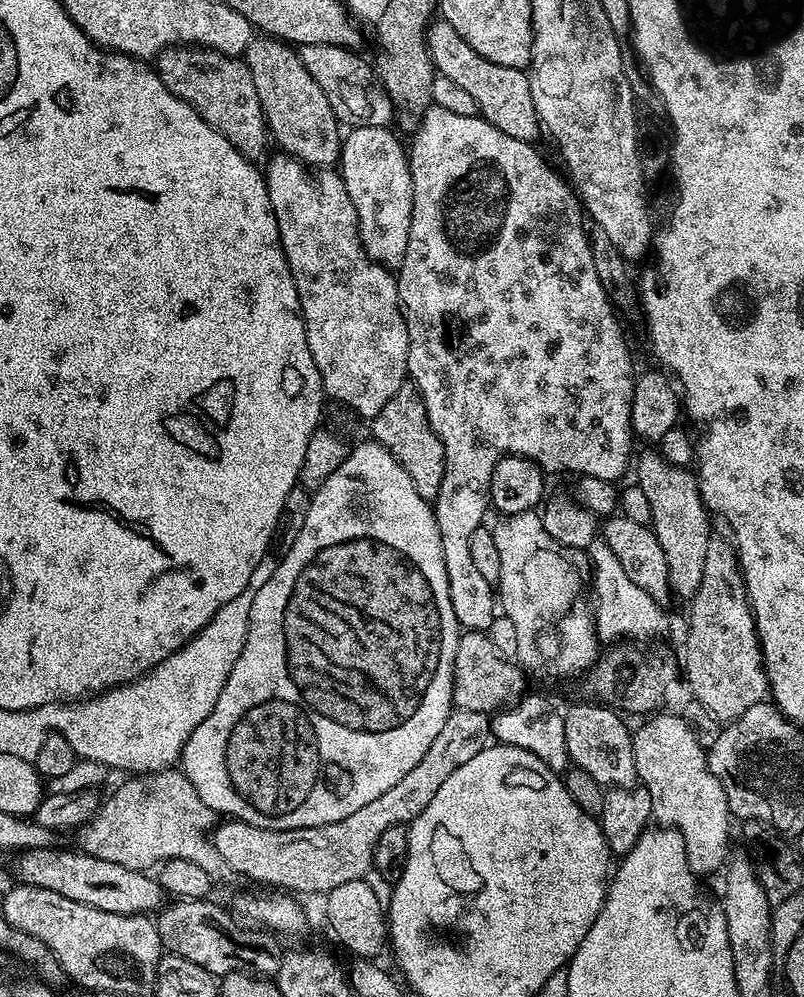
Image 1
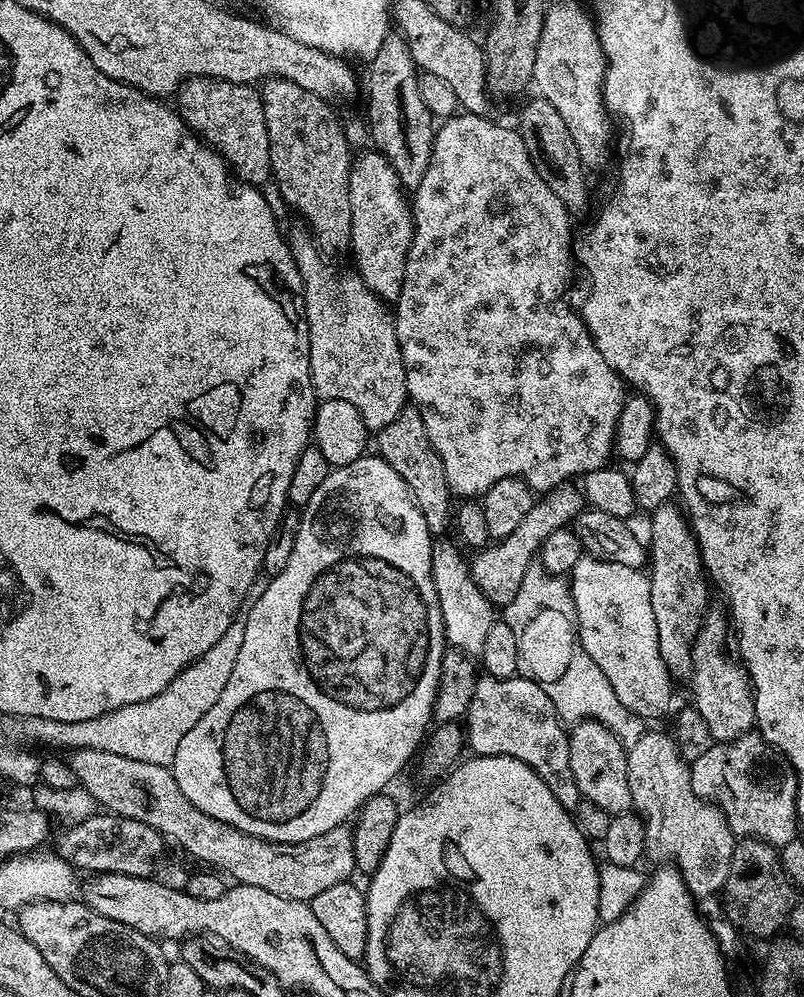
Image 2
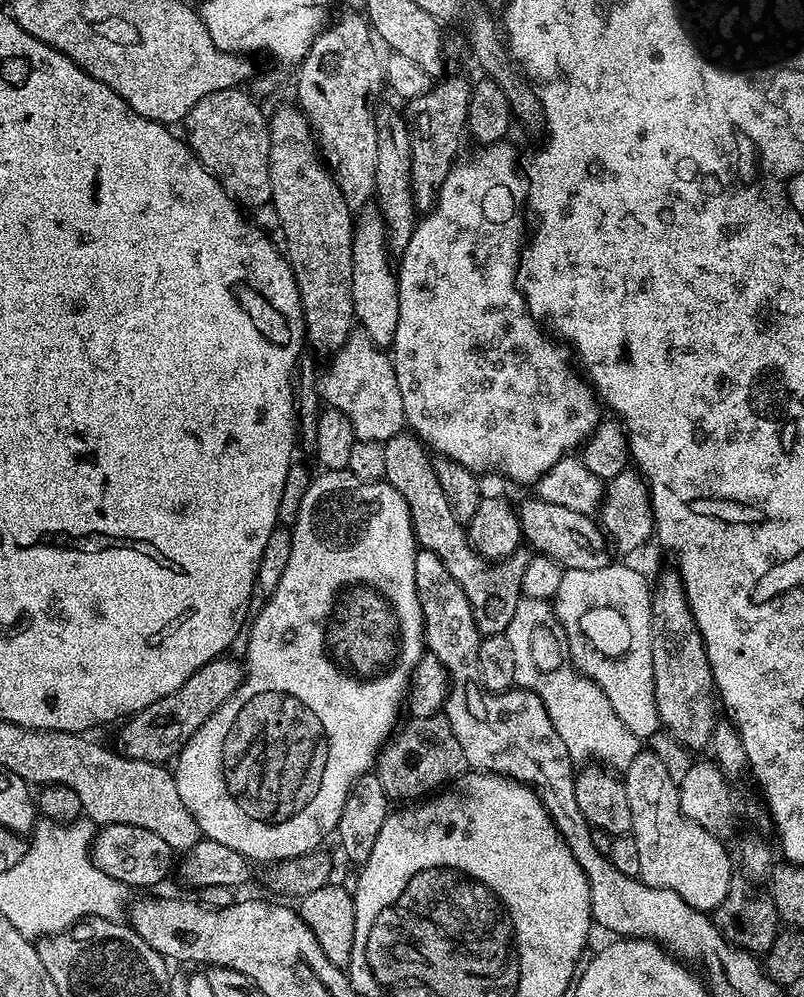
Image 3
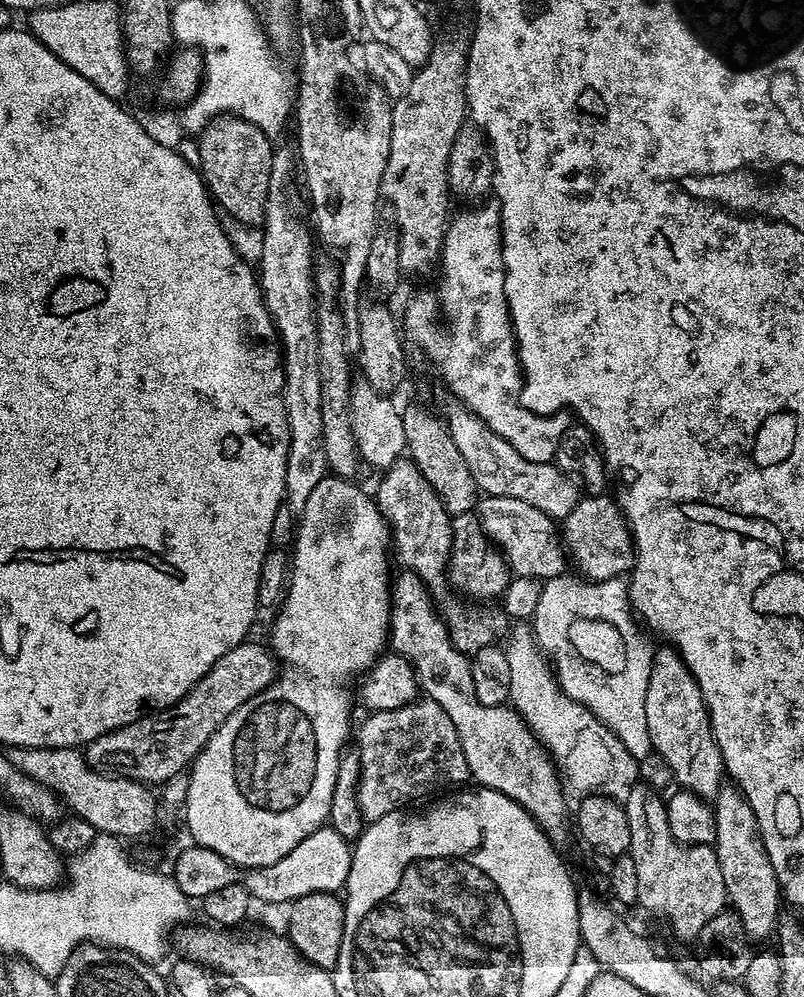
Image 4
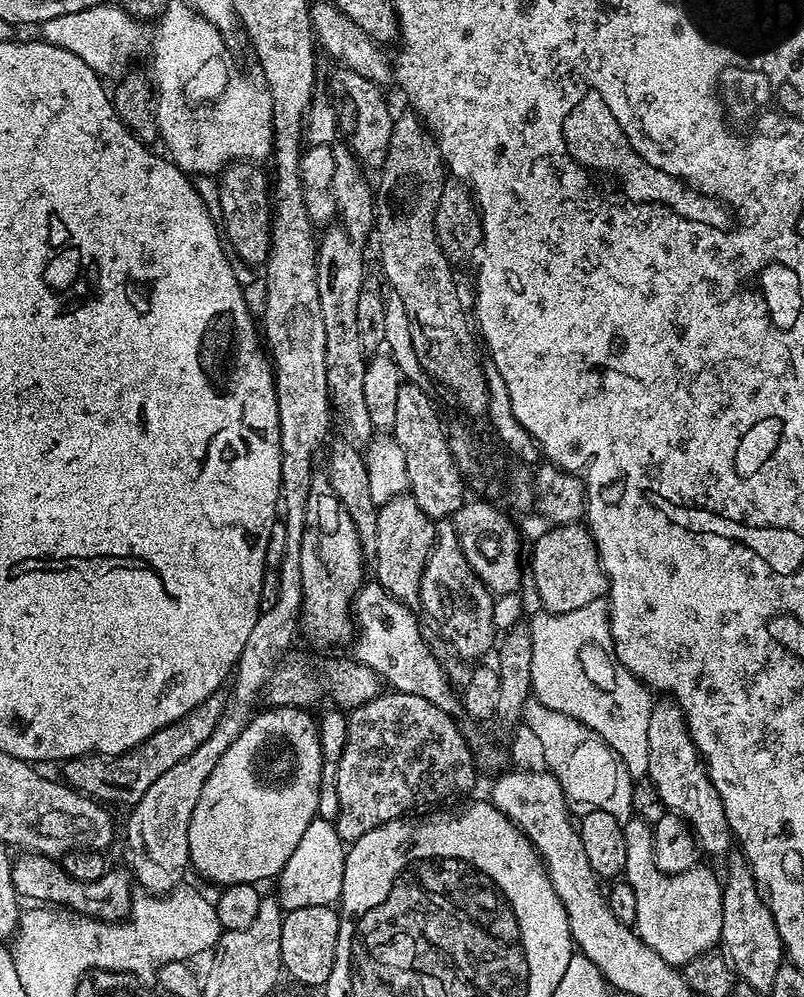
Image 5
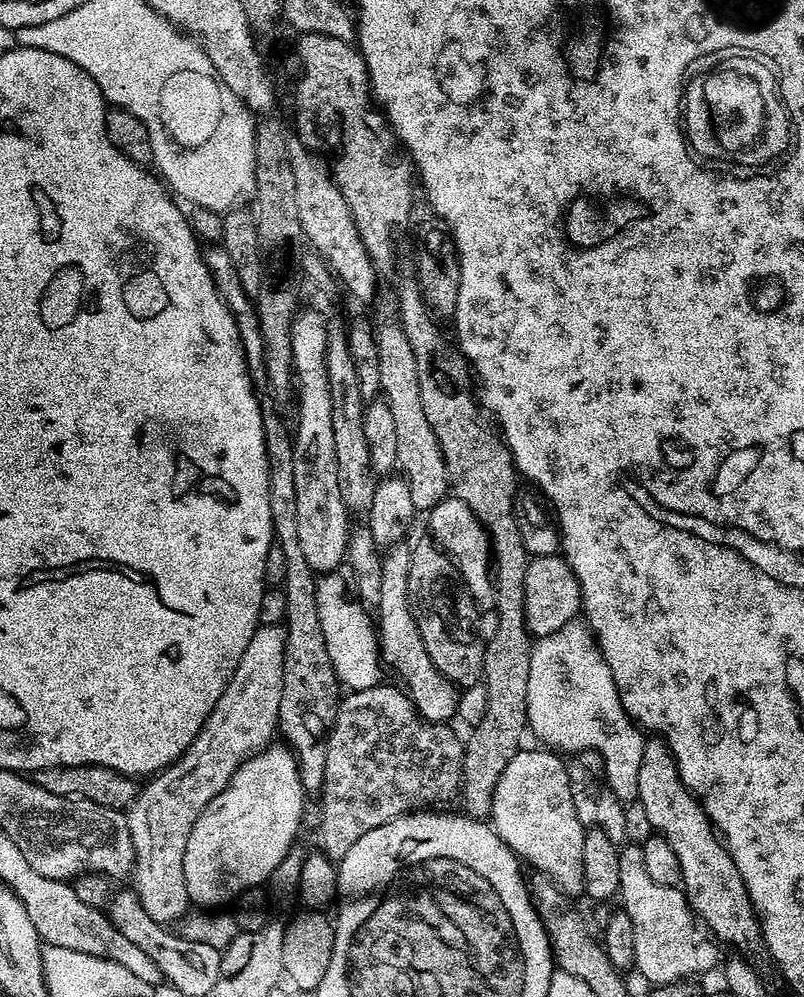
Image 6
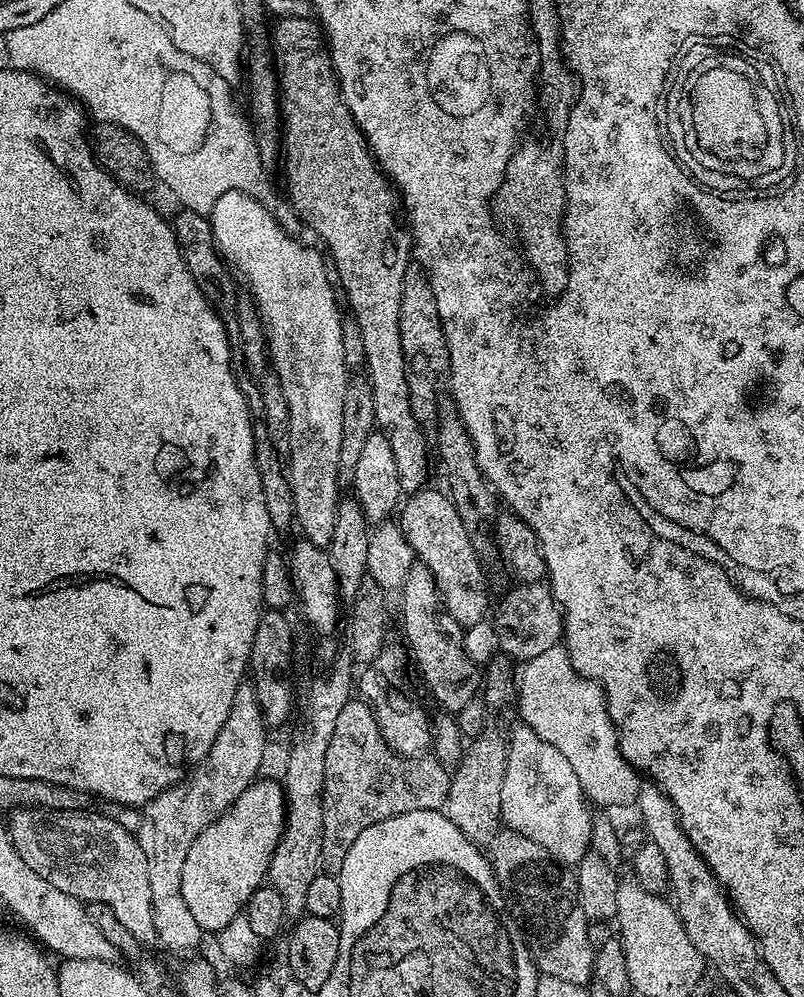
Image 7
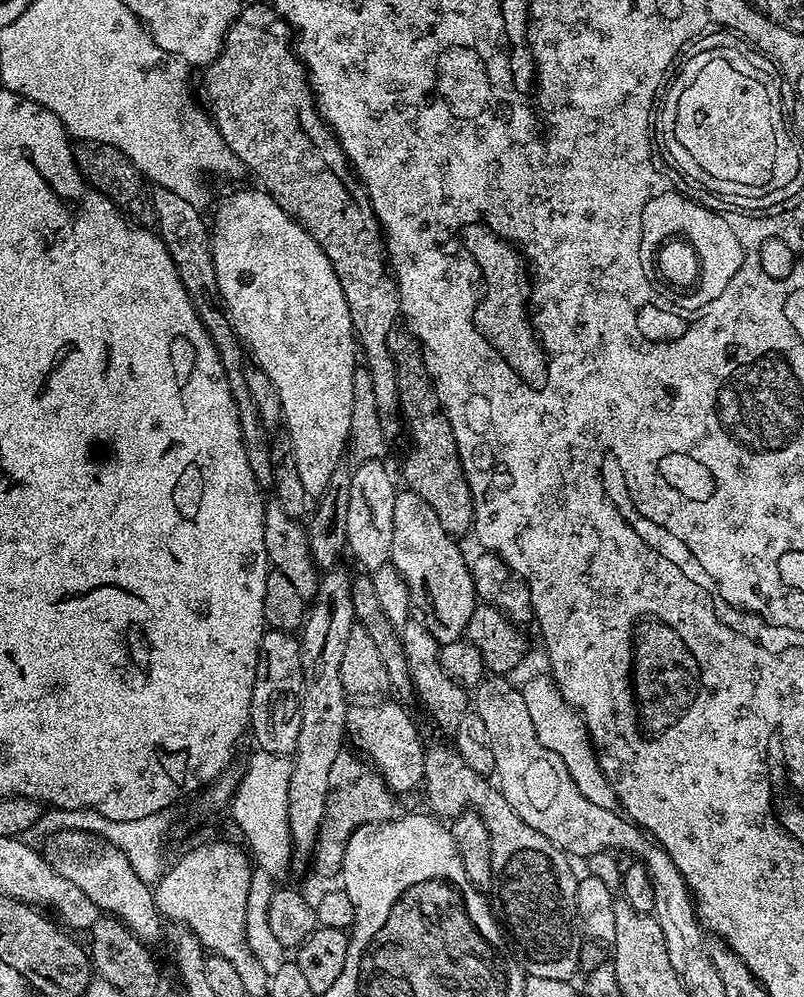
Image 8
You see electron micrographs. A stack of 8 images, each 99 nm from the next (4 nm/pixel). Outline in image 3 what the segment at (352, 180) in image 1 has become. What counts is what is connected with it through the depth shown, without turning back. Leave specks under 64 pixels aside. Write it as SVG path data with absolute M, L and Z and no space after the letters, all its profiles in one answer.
M361 211L354 224L352 301L356 311L355 321L364 335L369 336L379 348L387 349L394 338L394 330L398 330L398 282L394 260L388 251L384 219L379 211L368 211Z

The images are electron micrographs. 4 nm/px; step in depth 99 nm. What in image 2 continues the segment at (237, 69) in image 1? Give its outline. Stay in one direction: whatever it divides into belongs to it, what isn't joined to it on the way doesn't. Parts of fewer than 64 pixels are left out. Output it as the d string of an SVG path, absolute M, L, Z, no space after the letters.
M192 76L180 86L174 97L175 107L178 109L184 123L208 145L209 148L220 153L220 157L234 173L237 181L253 186L264 186L269 183L272 175L270 166L270 138L266 134L266 114L264 103L260 101L260 93L253 85L235 84L209 76Z

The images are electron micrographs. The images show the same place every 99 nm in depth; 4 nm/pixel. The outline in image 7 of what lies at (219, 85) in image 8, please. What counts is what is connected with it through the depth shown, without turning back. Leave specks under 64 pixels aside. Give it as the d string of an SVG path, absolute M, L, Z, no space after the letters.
M311 15L281 16L271 25L270 39L276 58L276 70L280 73L282 168L284 164L288 200L292 203L293 210L324 239L324 244L328 247L327 255L330 257L335 279L338 284L340 279L339 287L342 292L344 287L344 292L348 295L348 304L352 307L351 319L356 320L358 329L362 332L362 345L365 346L363 367L374 390L374 414L377 425L390 442L390 450L394 450L394 463L398 466L401 493L418 492L429 483L430 444L429 441L428 444L424 441L425 429L410 410L406 362L396 321L396 314L402 310L404 279L410 271L410 261L414 256L412 234L402 223L401 217L400 220L396 217L398 193L388 177L381 172L380 165L377 164L371 148L368 147L368 141L364 138L364 131L356 125L342 98L340 82L336 79L335 70L332 69L332 58L325 47L326 37L319 23Z

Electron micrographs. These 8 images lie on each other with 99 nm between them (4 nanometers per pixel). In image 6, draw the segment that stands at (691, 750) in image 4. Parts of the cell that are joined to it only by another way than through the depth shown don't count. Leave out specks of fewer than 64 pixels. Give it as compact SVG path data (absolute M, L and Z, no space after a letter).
M659 738L645 739L636 800L642 815L650 818L653 833L670 842L670 850L674 850L678 858L682 891L688 897L697 921L721 945L729 944L740 952L759 949L762 944L760 921L756 919L742 874L738 874L734 858L728 853L728 847L705 814L699 799L682 782L671 750Z

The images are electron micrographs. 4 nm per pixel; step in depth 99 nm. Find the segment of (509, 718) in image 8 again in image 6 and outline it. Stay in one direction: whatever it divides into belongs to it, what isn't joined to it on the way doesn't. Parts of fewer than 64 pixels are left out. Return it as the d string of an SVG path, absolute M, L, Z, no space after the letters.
M525 747L517 752L514 758L510 758L510 766L502 770L502 778L498 778L498 786L494 786L490 823L502 838L502 842L506 842L508 849L515 852L525 865L533 864L539 875L548 876L567 896L576 898L576 895L579 897L584 890L582 842L586 826L578 818L574 781L568 776L569 765L563 764L555 751L535 747Z

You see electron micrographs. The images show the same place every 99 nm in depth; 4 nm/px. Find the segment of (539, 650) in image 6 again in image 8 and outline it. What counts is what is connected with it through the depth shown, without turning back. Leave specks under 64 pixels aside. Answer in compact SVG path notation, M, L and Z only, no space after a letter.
M547 675L532 680L523 685L522 691L526 698L526 706L530 709L530 718L534 722L534 734L538 734L538 742L546 746L546 750L554 750L562 762L566 762L566 770L570 770L570 778L574 778L574 786L582 790L594 806L615 809L618 801L612 784L608 781L604 771L600 769L600 759L596 756L596 749L588 739L588 727L584 724L584 717L575 708L570 707L562 698L560 689L552 683Z

